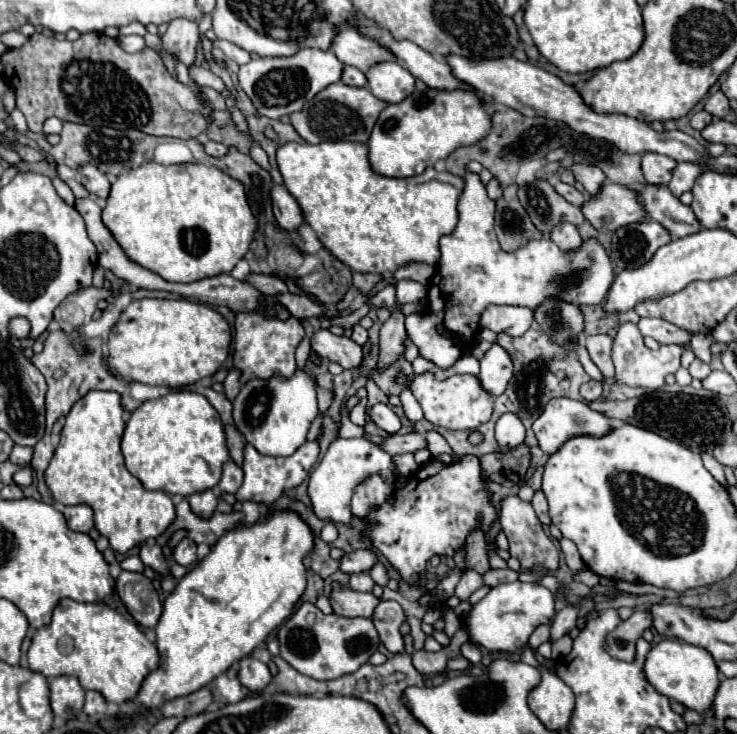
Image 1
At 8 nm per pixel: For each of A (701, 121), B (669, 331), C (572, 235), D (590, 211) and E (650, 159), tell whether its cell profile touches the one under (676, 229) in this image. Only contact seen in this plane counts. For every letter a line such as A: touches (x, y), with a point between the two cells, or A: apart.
A: apart
B: apart
C: apart
D: touches (641, 204)
E: touches (656, 183)

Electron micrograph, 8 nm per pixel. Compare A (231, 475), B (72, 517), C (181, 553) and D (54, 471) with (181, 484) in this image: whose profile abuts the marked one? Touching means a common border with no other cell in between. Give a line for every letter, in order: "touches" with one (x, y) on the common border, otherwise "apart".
A: touches (221, 474)
B: apart
C: apart
D: touches (129, 470)

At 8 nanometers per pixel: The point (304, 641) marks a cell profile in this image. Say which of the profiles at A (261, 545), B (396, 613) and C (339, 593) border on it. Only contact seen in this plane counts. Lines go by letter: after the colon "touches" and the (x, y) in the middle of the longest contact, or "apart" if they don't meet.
A: touches (286, 619)
B: touches (376, 630)
C: touches (350, 617)

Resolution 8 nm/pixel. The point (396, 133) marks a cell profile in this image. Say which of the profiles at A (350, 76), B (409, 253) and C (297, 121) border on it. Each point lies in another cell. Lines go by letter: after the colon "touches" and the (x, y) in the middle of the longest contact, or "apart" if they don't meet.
A: apart
B: touches (389, 176)
C: touches (375, 122)

